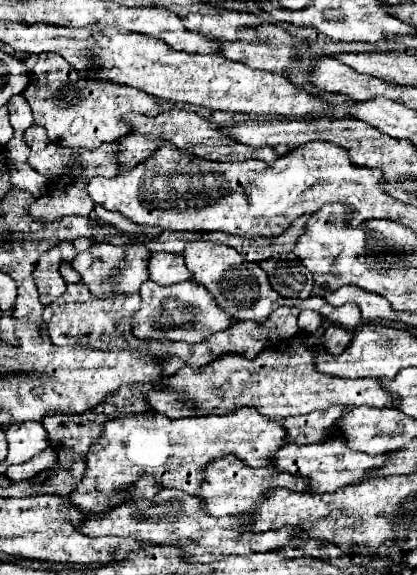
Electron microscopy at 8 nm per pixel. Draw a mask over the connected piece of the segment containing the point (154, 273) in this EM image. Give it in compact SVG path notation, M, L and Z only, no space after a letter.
M152 252L148 260L148 272L150 280L162 286L190 280L190 272L184 264L184 258L170 252Z

